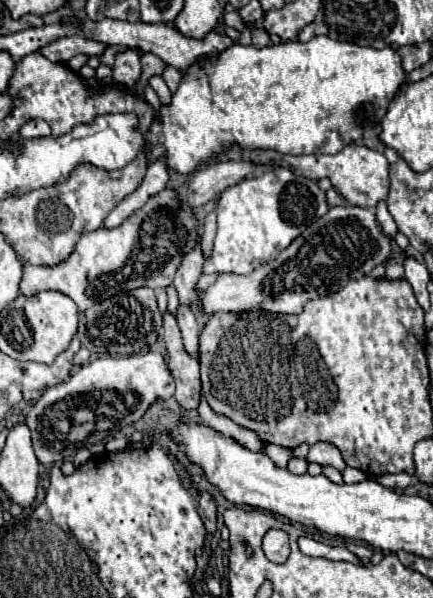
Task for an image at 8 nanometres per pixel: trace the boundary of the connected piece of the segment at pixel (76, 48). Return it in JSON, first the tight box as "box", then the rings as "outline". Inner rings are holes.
{"box":[40,35,106,63],"outline":[[[72,35],[72,37],[64,37],[64,39],[58,39],[58,41],[42,47],[40,53],[44,57],[48,57],[50,61],[66,63],[78,53],[88,55],[88,57],[100,57],[104,53],[104,49],[106,49],[104,43],[96,43],[94,39],[84,39],[82,35]]]}

